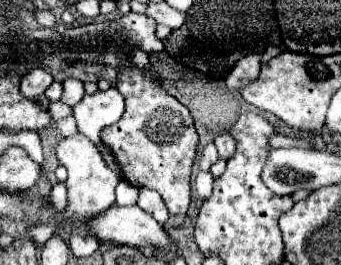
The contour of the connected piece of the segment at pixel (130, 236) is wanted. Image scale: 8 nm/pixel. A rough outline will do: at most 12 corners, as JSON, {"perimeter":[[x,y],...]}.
{"perimeter":[[113,205],[81,225],[139,249],[173,243],[137,205]]}

